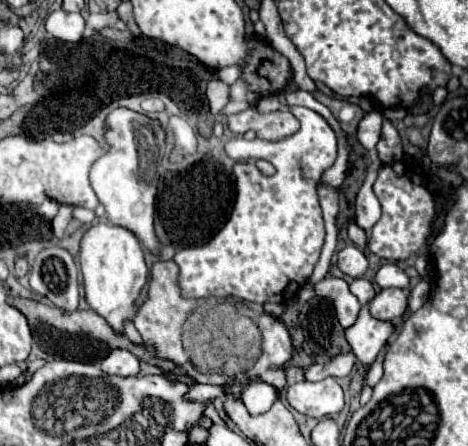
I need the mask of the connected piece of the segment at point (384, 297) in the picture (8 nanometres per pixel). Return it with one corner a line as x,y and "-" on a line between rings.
387,288
381,290
373,300
371,300
371,314
379,320
395,320
401,318
407,310
407,294
405,290
397,288

